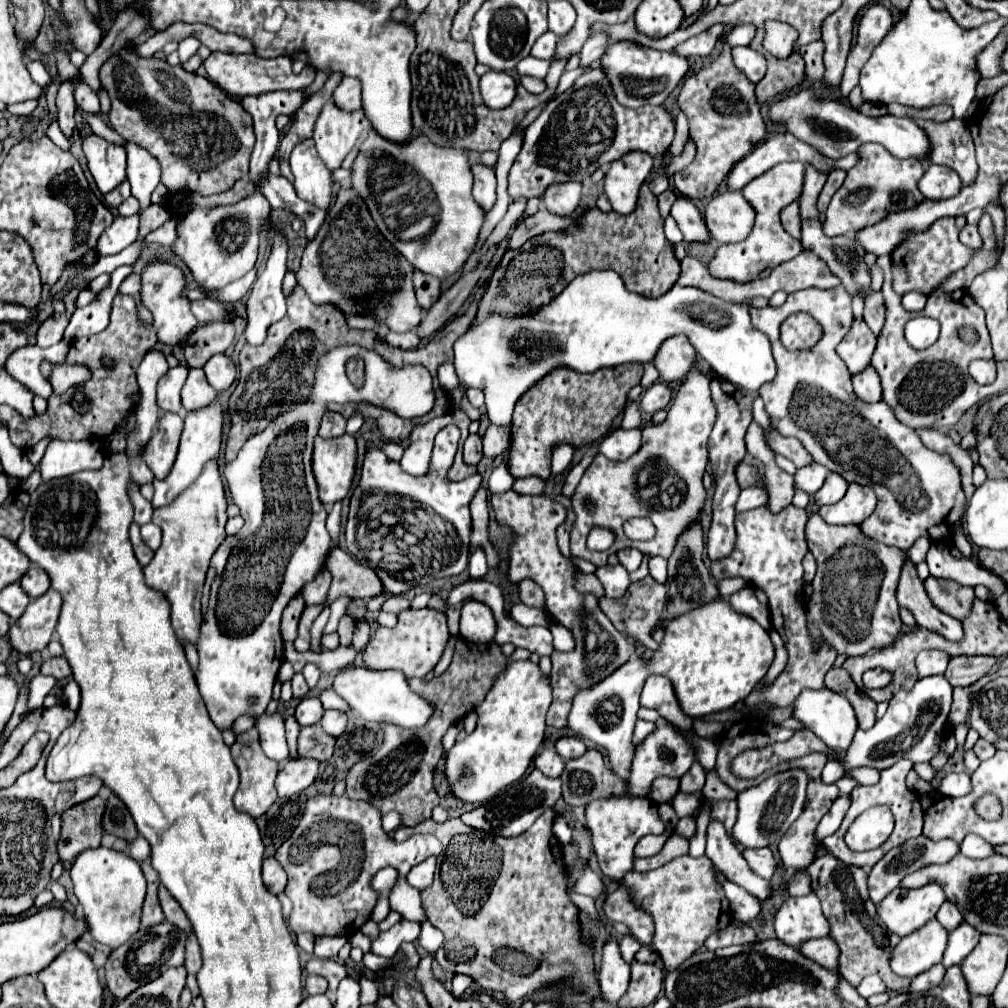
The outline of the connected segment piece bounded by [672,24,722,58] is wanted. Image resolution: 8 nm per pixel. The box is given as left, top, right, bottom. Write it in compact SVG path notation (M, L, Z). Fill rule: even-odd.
M716 24L716 26L708 28L702 34L688 38L682 46L676 46L672 52L678 54L678 56L684 56L684 58L690 58L690 56L702 56L702 58L706 58L706 56L712 54L712 50L714 50L716 42L720 40L720 36L722 36L722 26Z

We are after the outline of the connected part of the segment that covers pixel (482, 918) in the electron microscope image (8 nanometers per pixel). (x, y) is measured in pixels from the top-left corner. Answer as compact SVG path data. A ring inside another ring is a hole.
M548 808L524 834L516 838L494 838L494 836L480 838L480 848L478 848L476 830L464 826L460 818L452 818L442 824L434 820L424 820L418 826L412 826L412 828L400 826L394 832L394 838L408 838L416 832L430 832L444 844L444 850L438 856L436 884L422 892L422 906L426 910L428 922L444 934L444 942L434 956L436 962L446 972L462 972L462 974L472 976L474 982L478 982L484 990L500 992L510 1002L524 1000L528 994L536 992L540 986L554 982L554 980L562 980L562 978L576 978L576 986L582 986L592 996L600 994L599 979L595 974L593 946L584 939L578 908L572 904L572 900L568 902L570 896L566 892L566 876L564 876L564 864L560 856L562 844L552 832L554 816L556 816L554 808ZM468 858L478 858L474 862L476 878L472 878L472 882L468 876L470 870L466 868ZM484 874L498 874L494 878L490 894L486 896L486 902L484 902L484 888L480 888L484 886ZM500 948L512 948L512 950L524 952L524 954L518 954L514 972L500 968L492 960L496 950Z

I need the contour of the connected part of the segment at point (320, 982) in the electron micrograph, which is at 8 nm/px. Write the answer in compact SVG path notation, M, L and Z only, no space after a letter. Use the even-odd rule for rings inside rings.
M312 974L306 976L306 982L304 982L306 994L324 994L326 988L328 988L328 982L322 976L312 976Z

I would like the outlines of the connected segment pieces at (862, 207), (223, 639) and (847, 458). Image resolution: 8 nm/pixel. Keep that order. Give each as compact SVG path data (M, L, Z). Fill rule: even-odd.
M870 142L858 148L858 162L854 168L846 170L844 184L836 190L830 200L824 218L824 232L826 236L840 236L848 232L858 232L868 224L876 224L882 220L890 210L898 206L912 208L920 200L924 200L922 192L918 190L918 180L924 174L924 166L918 158L896 158L892 156L882 144Z
M344 346L344 348L336 348L332 352L328 352L328 356L322 356L318 366L316 366L316 384L314 384L314 390L310 394L310 404L306 406L300 406L298 410L294 412L288 412L288 416L278 416L276 420L272 420L266 430L262 430L260 434L252 436L244 446L242 450L238 452L236 460L228 462L226 468L224 468L224 478L226 478L226 484L228 484L228 490L230 490L230 496L232 496L232 502L240 508L240 516L244 518L244 528L236 534L236 536L230 536L226 538L226 542L220 546L220 550L212 556L212 566L216 568L216 580L212 582L212 590L210 590L210 608L208 612L204 614L204 622L200 626L200 640L196 644L198 648L198 654L200 654L200 668L198 668L198 674L196 674L196 682L200 686L200 694L206 702L206 708L210 712L210 718L212 722L224 730L224 728L230 728L230 724L242 716L242 714L260 714L266 710L268 702L272 700L272 686L276 682L276 676L278 676L278 668L280 664L284 662L284 642L282 642L282 636L280 636L280 616L282 616L282 610L288 606L288 602L302 592L302 588L312 582L318 572L324 568L326 564L326 558L328 558L328 552L330 552L330 536L326 532L326 510L324 506L320 504L318 500L318 492L316 492L316 482L314 482L314 476L312 476L312 468L310 468L310 458L312 458L312 442L314 442L314 436L316 436L316 428L318 428L318 422L320 422L320 416L324 416L324 412L328 412L328 402L338 402L338 404L344 404L344 402L372 402L376 406L382 406L382 408L388 408L392 410L394 414L402 416L402 418L416 418L416 416L422 416L426 414L432 404L434 404L434 394L432 394L432 376L428 374L426 368L420 368L420 366L404 366L404 368L392 368L388 366L376 352L372 350L364 350L360 346ZM350 358L362 358L364 360L364 386L362 388L356 388L348 376L346 376L346 362ZM242 554L246 554L246 564L244 564L244 570L240 570L242 566Z
M844 286L820 290L820 288L806 288L788 294L788 300L780 308L750 308L752 324L756 330L768 336L772 344L772 356L776 360L778 374L772 382L764 384L760 388L760 396L764 398L764 408L770 416L772 428L776 428L782 436L794 436L798 438L804 448L812 454L814 462L826 466L830 472L842 474L844 480L848 482L858 482L858 484L870 484L872 490L878 496L878 508L872 512L870 518L866 518L860 524L860 530L864 536L882 542L886 546L898 546L902 550L908 550L918 536L926 536L930 540L948 540L952 538L952 532L962 516L964 508L964 492L960 488L960 474L958 468L948 460L948 456L940 456L926 448L922 440L918 438L912 428L904 428L894 416L888 404L882 400L876 404L868 404L862 400L856 400L856 394L852 390L850 382L850 372L846 364L840 360L836 354L836 346L844 340L852 326L852 308L850 308L852 296L846 292ZM797 312L808 312L816 320L820 320L824 328L824 338L822 342L812 348L812 352L788 352L786 348L780 346L778 338L778 328L780 324L791 314Z

